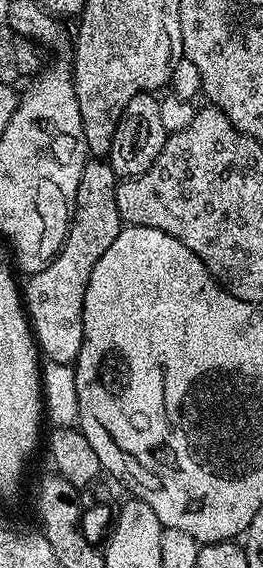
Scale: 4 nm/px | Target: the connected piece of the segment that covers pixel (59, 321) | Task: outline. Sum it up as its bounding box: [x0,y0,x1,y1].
[22,157,122,364]

